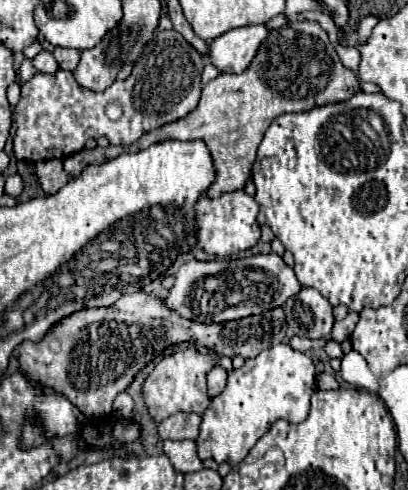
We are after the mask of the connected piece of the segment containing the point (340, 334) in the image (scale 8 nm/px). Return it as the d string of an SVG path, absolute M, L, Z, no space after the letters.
M349 312L347 318L339 320L339 322L333 326L333 330L331 330L331 338L337 340L337 342L347 340L347 338L351 336L351 332L355 330L357 322L359 322L359 314L357 314L357 312Z

